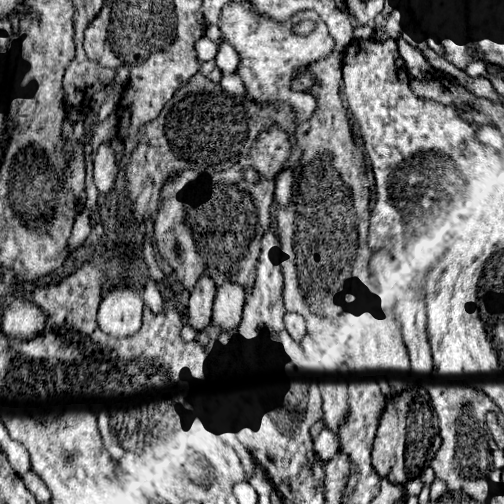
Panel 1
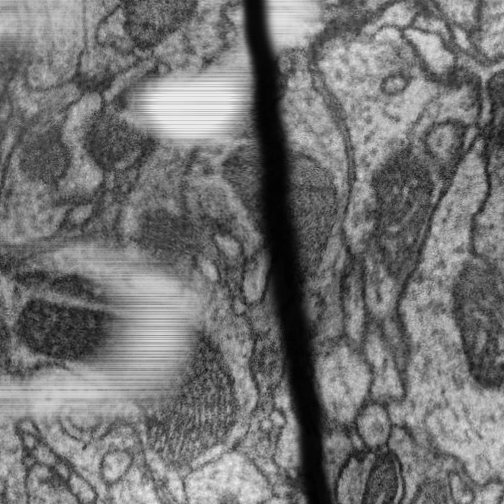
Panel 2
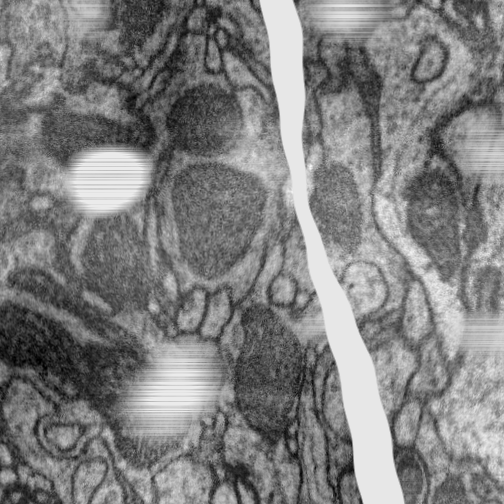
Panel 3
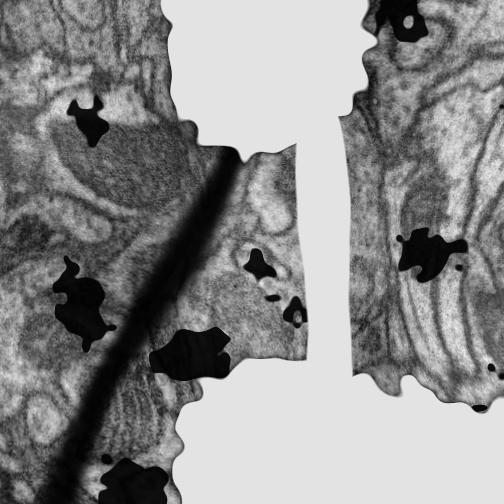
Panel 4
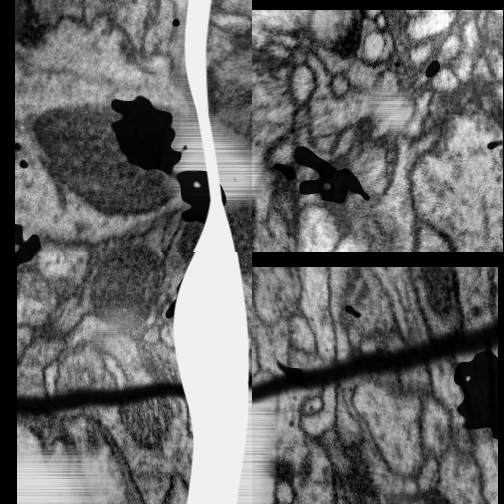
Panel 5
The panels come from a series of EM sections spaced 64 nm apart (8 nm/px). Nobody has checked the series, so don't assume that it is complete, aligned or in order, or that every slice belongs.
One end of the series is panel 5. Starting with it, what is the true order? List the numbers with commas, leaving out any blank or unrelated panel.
5, 4, 3, 2, 1

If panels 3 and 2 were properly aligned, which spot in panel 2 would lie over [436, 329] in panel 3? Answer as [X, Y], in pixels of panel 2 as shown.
[380, 352]

